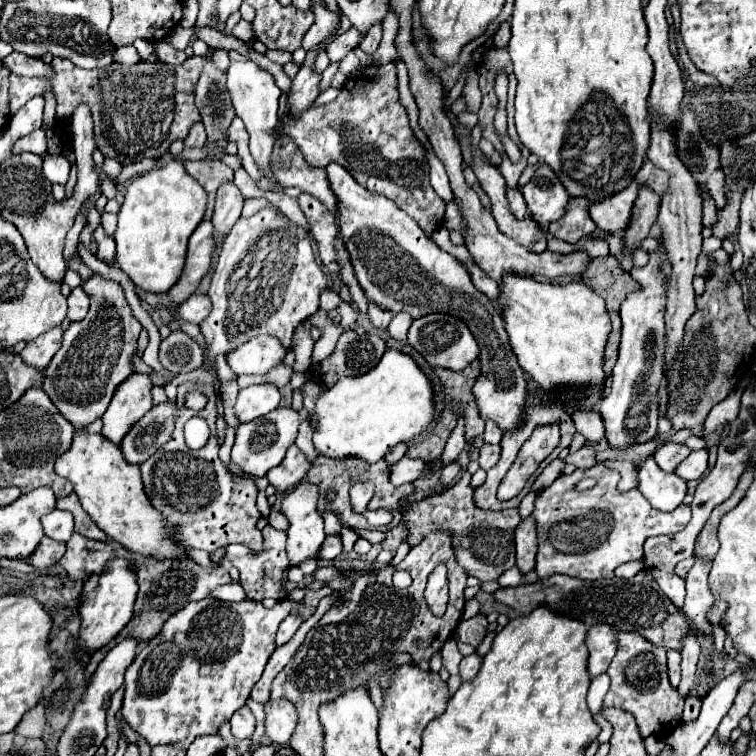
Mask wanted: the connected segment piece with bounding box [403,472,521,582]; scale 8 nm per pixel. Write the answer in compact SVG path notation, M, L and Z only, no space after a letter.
M465 472L459 482L447 486L443 492L431 494L421 500L407 500L405 504L405 530L407 530L407 544L417 546L429 536L433 530L451 530L451 542L455 550L455 558L459 566L469 574L475 576L479 582L497 580L505 570L515 566L515 542L513 532L521 522L519 510L479 510L473 500L475 488L471 486L471 474Z

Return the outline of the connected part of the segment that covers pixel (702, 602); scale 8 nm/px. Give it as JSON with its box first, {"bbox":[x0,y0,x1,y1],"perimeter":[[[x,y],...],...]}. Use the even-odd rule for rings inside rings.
{"bbox":[683,558,713,636],"perimeter":[[[695,558],[695,566],[689,570],[685,582],[687,582],[687,596],[683,612],[685,616],[707,636],[713,636],[713,624],[707,620],[707,612],[713,606],[713,594],[707,586],[707,574],[711,564],[701,562],[701,558]]]}

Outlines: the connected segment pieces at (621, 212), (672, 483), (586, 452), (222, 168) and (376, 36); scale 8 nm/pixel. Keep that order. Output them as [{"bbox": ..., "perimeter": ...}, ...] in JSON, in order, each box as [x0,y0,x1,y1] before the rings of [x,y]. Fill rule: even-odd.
[{"bbox":[589,184,637,234],"perimeter":[[[629,184],[625,190],[607,196],[601,202],[593,202],[589,206],[591,220],[597,224],[599,230],[611,234],[625,228],[625,222],[629,222],[629,214],[633,208],[633,202],[637,198],[637,184]]]},{"bbox":[637,456,687,510],"perimeter":[[[647,456],[639,466],[637,472],[637,490],[657,508],[657,510],[675,510],[687,490],[687,482],[677,474],[669,474],[657,466],[653,456]]]},{"bbox":[565,446,597,468],"perimeter":[[[583,446],[581,450],[571,452],[571,454],[565,458],[565,462],[575,464],[577,468],[589,468],[589,466],[593,466],[593,464],[597,462],[597,460],[595,460],[595,448],[593,448],[593,446]]]},{"bbox":[187,160,233,218],"perimeter":[[[197,160],[197,162],[187,162],[187,172],[205,188],[207,192],[207,210],[205,218],[211,218],[213,214],[213,202],[215,202],[215,192],[217,192],[217,182],[227,182],[225,178],[233,178],[233,170],[223,164],[221,160]]]},{"bbox":[359,24,381,54],"perimeter":[[[377,24],[377,26],[373,26],[373,30],[369,30],[369,34],[359,44],[359,50],[363,50],[365,54],[375,54],[379,42],[381,42],[381,24]]]}]

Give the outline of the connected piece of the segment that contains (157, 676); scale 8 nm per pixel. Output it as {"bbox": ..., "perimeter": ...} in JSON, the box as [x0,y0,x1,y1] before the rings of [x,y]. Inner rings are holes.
{"bbox":[121,596,299,748],"perimeter":[[[213,596],[201,602],[189,602],[177,614],[173,614],[161,628],[161,632],[149,640],[133,664],[125,672],[125,698],[121,714],[125,722],[141,734],[149,746],[171,744],[187,748],[195,738],[217,734],[223,722],[229,722],[235,710],[245,706],[251,688],[261,678],[267,658],[277,648],[275,632],[279,624],[298,609],[299,603],[285,598],[273,608],[265,608],[261,602],[245,598],[241,602],[223,602]]]}

